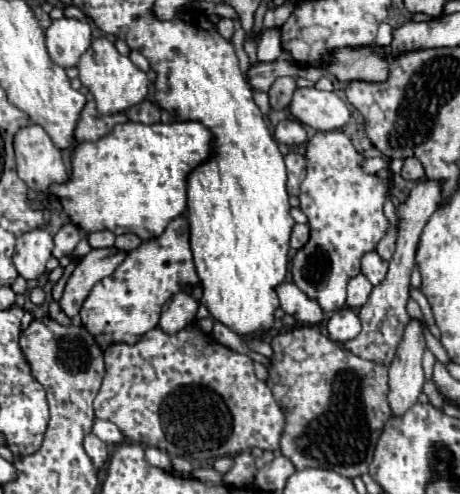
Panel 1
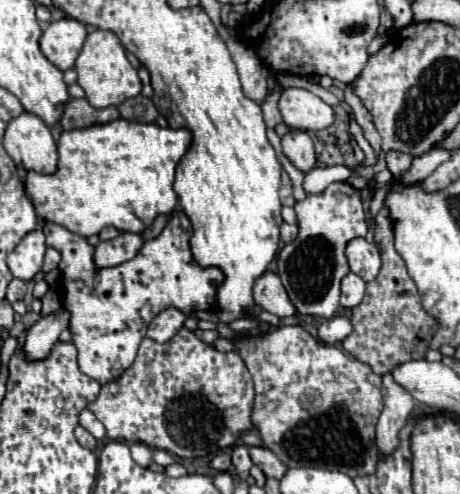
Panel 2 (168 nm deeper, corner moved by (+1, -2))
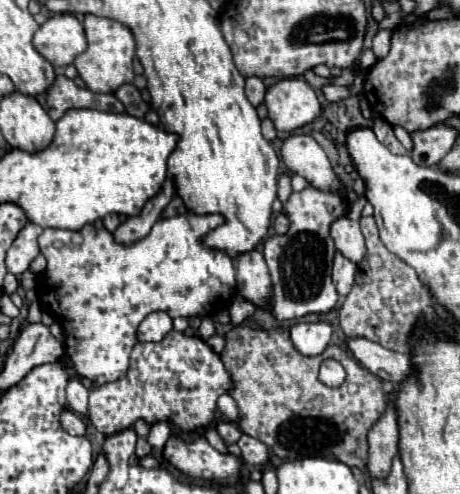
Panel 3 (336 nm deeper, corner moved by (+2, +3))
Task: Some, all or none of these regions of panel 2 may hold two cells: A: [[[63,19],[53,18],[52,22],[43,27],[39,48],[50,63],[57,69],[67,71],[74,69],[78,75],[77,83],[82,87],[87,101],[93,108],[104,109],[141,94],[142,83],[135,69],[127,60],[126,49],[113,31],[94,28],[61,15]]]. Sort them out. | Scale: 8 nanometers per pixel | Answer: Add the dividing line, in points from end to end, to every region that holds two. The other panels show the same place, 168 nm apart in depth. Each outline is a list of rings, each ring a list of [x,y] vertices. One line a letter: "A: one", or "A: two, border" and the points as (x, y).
A: two, border (89, 28), (80, 51), (74, 60), (74, 68)

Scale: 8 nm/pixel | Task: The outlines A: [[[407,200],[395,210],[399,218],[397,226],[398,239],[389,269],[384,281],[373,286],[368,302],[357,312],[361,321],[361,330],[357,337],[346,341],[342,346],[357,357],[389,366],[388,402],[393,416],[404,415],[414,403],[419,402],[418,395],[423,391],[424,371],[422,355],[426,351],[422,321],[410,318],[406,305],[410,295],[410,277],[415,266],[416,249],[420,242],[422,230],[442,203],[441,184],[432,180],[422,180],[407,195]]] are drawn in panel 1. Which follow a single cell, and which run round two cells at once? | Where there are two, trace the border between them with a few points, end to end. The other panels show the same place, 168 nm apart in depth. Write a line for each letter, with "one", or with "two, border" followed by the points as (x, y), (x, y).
A: two, border (410, 318), (403, 328), (402, 336), (397, 344), (390, 365)

